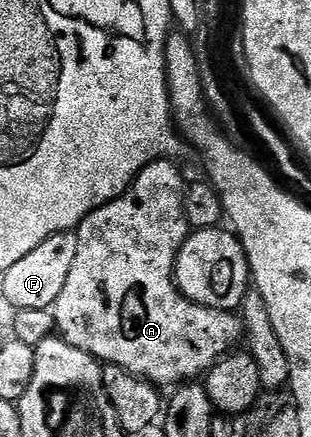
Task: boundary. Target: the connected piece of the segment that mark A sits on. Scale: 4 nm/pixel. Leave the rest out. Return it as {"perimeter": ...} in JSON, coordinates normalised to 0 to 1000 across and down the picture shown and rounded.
{"perimeter":[[[550,364],[521,368],[486,368],[457,391],[437,400],[421,426],[395,439],[376,455],[363,455],[344,469],[328,469],[322,478],[302,478],[248,526],[248,584],[235,590],[235,611],[222,618],[222,634],[209,638],[209,652],[196,657],[196,675],[183,675],[170,700],[177,725],[177,753],[186,769],[199,771],[235,794],[299,812],[322,831],[354,831],[386,835],[402,849],[415,849],[431,863],[453,863],[466,872],[482,872],[502,886],[550,881],[576,886],[611,874],[637,858],[662,856],[666,847],[704,824],[707,817],[759,796],[785,769],[785,744],[778,732],[752,714],[723,707],[675,707],[656,698],[624,698],[595,673],[576,666],[563,648],[563,597],[576,588],[576,568],[592,561],[608,540],[608,517],[595,501],[588,481],[588,435],[595,412],[576,398],[566,371]]]}

